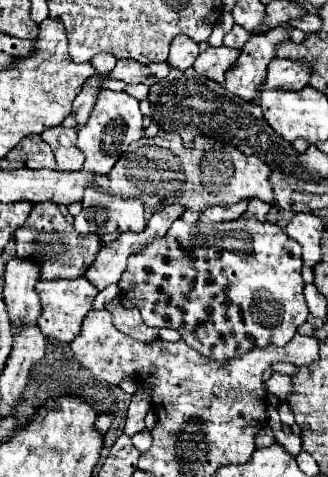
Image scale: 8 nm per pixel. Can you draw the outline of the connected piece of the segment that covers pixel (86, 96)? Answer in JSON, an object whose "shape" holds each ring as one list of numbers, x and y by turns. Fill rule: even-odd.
{"shape":[[98,73,98,75,92,75,92,77,86,79,80,95,76,97,76,101,74,101,74,105,72,105,72,117,76,117,76,121,78,121,76,129,82,129,82,127,88,123,90,113,92,113,96,101,98,101,100,91,102,91,102,89,100,89,100,83,106,81,106,79,110,79,110,75,106,75,106,73,104,73,104,75]]}

